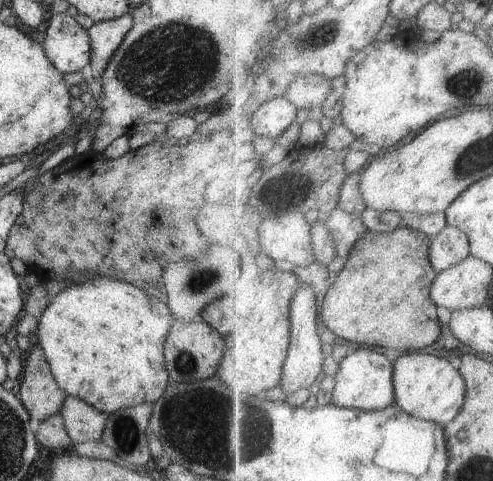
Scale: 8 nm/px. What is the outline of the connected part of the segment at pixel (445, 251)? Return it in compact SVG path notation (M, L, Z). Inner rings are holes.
M449 224L442 234L432 238L431 259L440 273L472 255L470 236L464 229Z

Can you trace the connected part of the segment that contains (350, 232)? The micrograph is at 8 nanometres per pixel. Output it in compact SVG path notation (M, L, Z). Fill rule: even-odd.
M340 206L326 221L336 238L339 257L345 261L350 260L358 240L370 231L363 216L354 216Z

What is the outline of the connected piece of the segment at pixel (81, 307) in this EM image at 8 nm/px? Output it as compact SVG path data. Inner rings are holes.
M97 276L65 285L62 292L53 295L50 306L39 316L34 334L52 376L65 394L80 398L96 410L109 415L141 404L154 404L162 398L171 382L165 367L164 345L174 321L168 304L160 302L157 297L127 281Z

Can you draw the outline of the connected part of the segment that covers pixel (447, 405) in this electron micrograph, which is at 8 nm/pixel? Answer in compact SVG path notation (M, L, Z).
M406 352L395 362L397 404L406 412L421 419L437 422L447 427L463 411L468 398L468 384L461 369L454 368L451 360L428 353Z

